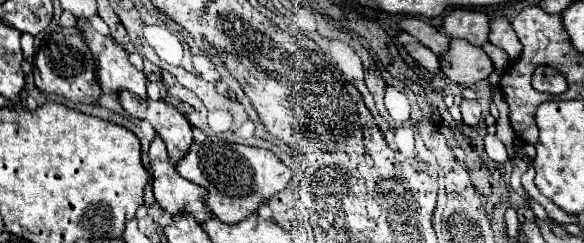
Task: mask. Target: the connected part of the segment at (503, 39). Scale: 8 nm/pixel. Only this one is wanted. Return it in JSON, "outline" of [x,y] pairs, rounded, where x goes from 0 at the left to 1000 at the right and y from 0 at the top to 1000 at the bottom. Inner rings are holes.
{"outline":[[[849,70],[839,86],[839,177],[863,202],[873,226],[873,251],[884,251],[890,235],[894,185],[884,152],[884,128],[877,119],[877,95],[863,70]]]}

